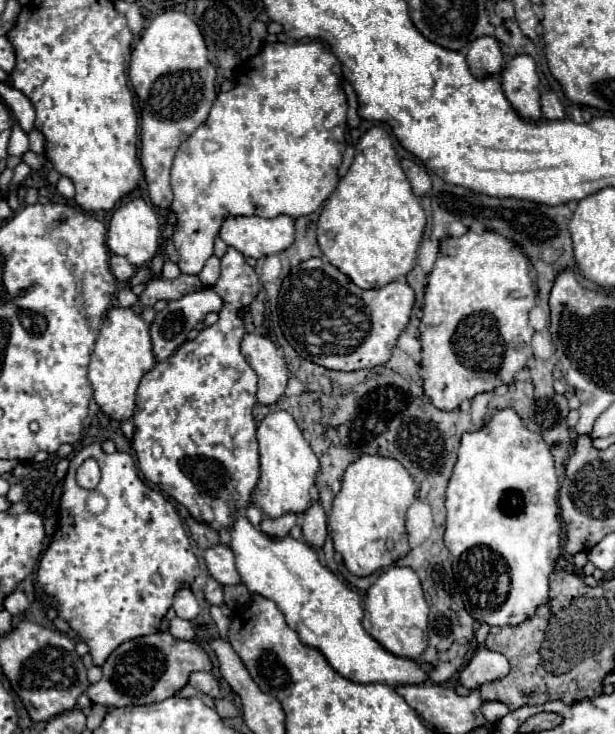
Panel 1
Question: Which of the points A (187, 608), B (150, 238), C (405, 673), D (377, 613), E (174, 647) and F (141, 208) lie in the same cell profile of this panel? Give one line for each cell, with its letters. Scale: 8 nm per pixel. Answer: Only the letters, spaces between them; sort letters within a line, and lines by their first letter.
A
B F
C
D
E

